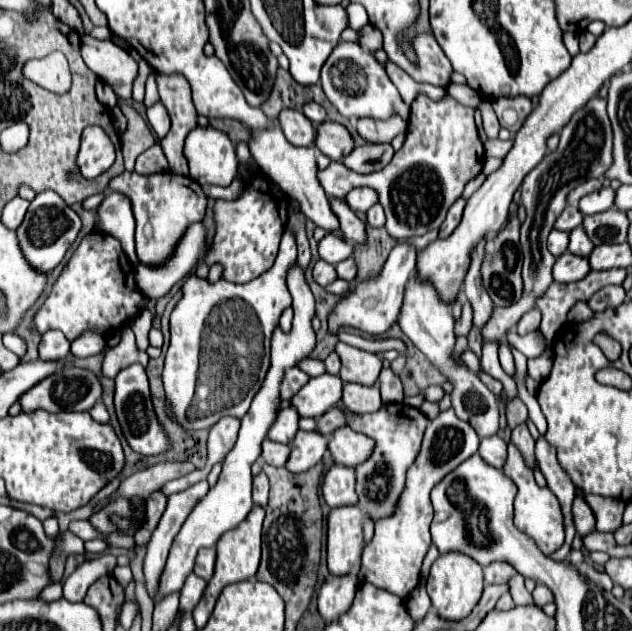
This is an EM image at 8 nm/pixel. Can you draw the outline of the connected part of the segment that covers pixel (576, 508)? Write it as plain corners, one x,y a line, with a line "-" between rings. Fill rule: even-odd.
576,498
574,504
572,504
572,516
574,516
574,526
576,526
576,532
580,536
586,536
594,530
596,526
596,520
594,520
594,514
590,510
590,506
586,504
584,498

